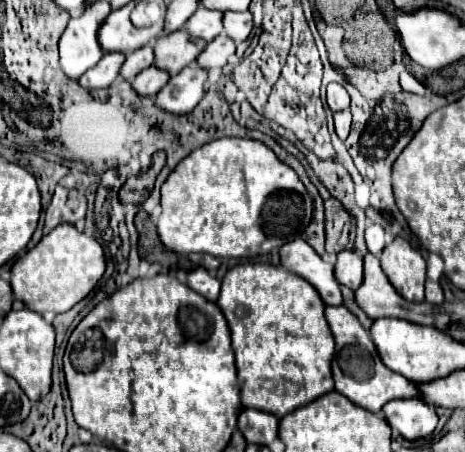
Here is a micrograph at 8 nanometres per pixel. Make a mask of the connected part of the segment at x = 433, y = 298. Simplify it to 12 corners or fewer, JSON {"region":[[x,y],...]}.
{"region":[[427,280],[425,300],[433,306],[443,304],[443,290]]}

